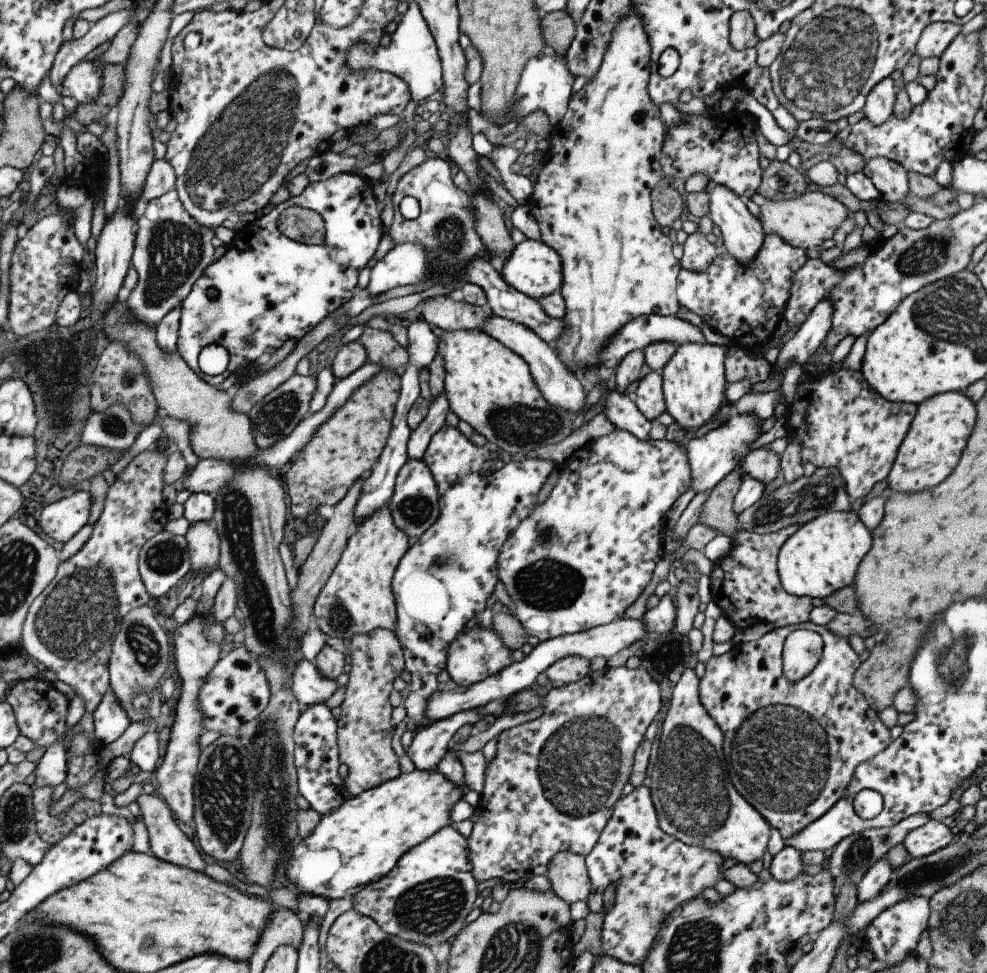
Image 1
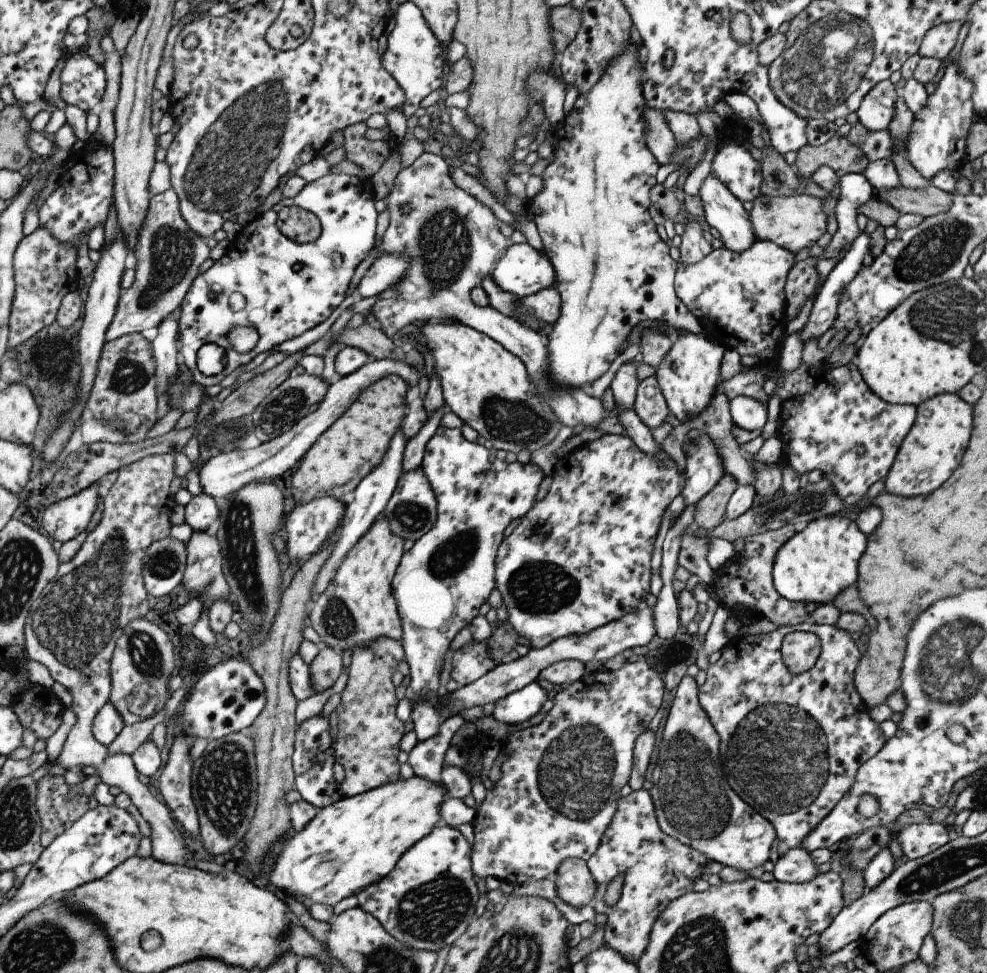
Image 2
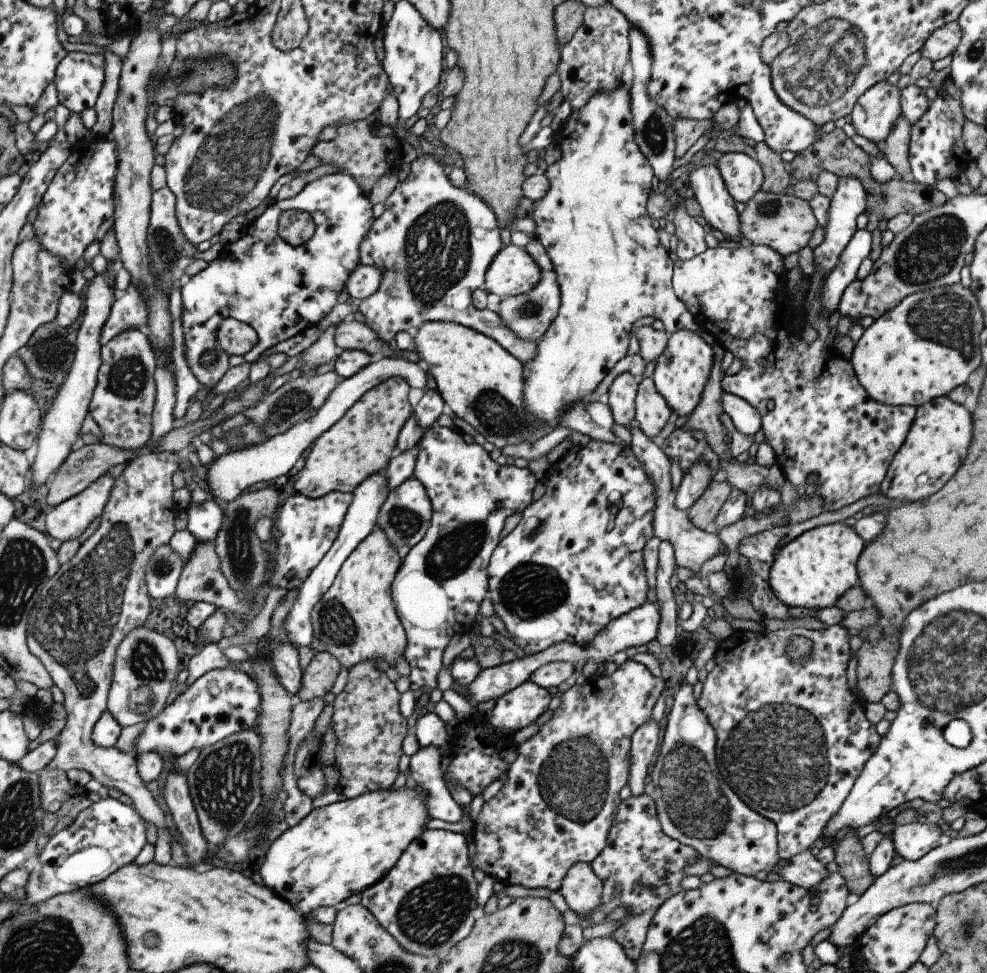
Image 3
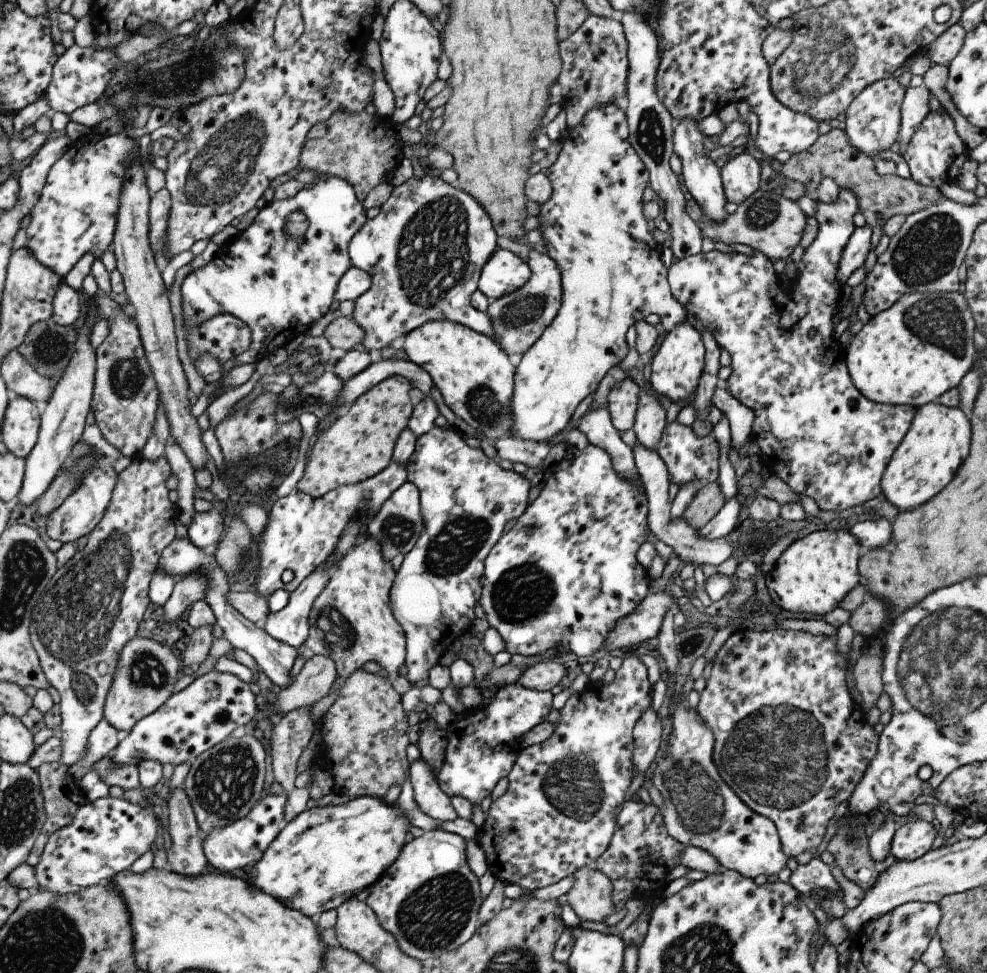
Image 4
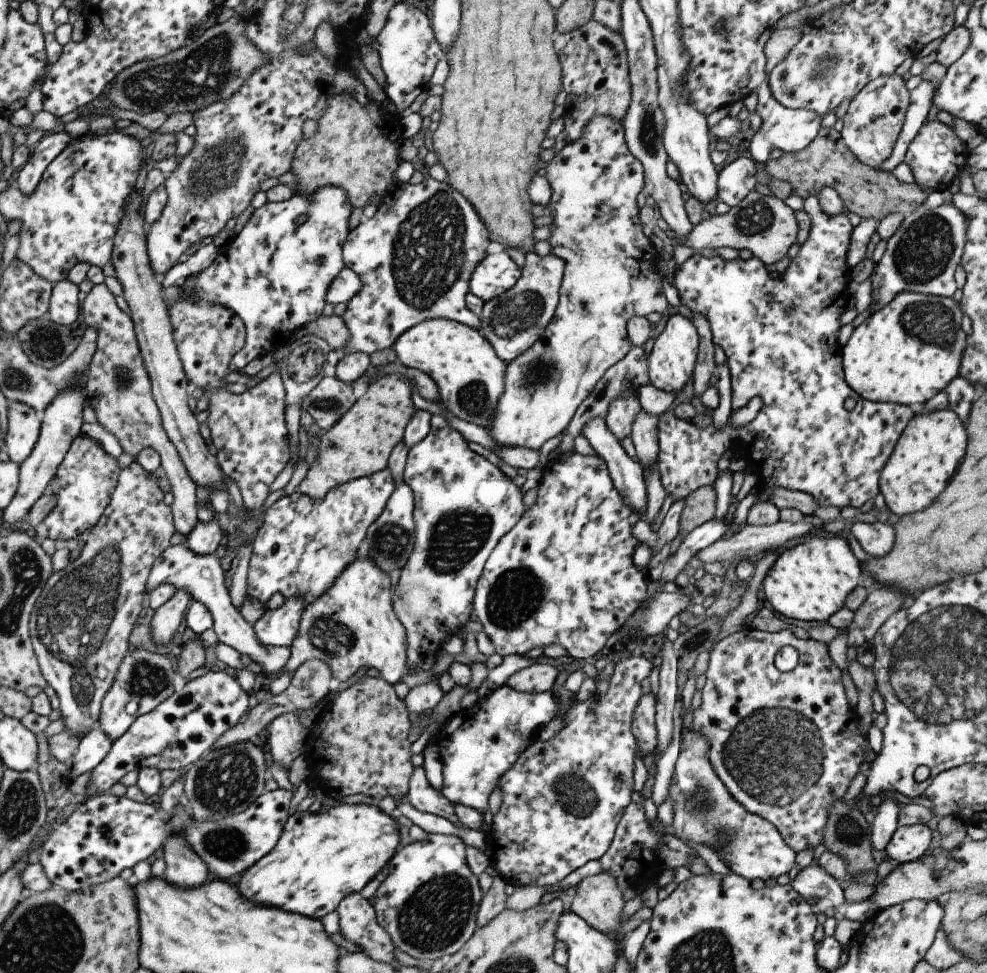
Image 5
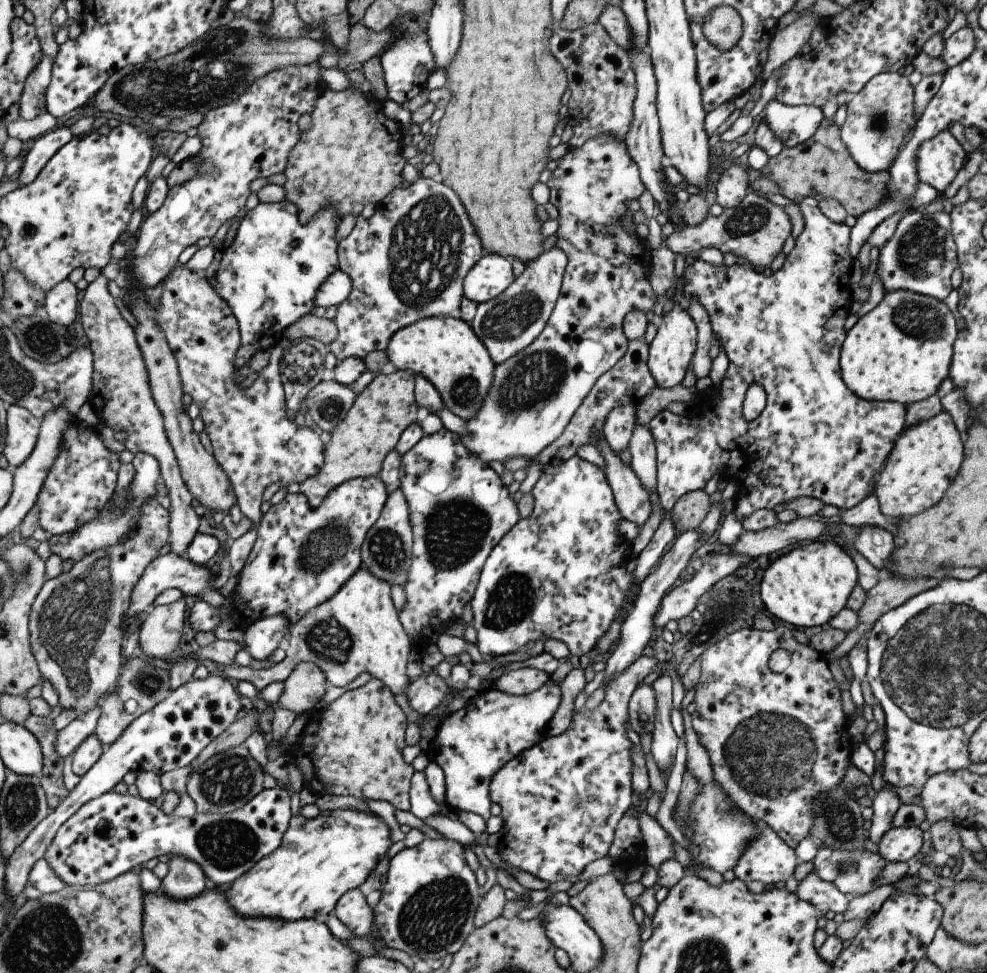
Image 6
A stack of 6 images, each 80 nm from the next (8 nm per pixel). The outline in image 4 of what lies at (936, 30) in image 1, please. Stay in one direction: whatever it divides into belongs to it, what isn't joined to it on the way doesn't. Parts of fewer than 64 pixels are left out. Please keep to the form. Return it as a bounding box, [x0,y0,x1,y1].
[924,22,964,66]

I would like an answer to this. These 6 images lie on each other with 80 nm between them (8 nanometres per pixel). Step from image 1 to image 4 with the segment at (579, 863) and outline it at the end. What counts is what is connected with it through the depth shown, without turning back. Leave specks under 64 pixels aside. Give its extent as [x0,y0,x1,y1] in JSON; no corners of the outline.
[565,867,614,922]

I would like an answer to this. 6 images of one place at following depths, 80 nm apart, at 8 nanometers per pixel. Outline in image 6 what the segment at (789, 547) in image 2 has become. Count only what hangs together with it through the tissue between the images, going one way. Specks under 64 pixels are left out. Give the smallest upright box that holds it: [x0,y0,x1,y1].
[759,540,857,628]

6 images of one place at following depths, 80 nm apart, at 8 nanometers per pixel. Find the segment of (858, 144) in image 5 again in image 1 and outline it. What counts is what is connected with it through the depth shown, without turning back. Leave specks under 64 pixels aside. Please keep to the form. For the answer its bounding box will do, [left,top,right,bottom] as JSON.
[862,77,897,125]

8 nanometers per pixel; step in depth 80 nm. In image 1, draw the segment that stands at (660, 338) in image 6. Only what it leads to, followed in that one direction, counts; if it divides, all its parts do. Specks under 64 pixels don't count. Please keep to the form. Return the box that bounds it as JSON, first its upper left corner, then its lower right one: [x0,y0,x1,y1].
[662,343,725,432]

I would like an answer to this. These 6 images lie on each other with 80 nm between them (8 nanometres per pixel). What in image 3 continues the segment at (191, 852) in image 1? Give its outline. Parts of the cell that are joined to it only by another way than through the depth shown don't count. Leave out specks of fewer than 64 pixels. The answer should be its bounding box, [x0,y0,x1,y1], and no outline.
[26,452,180,865]

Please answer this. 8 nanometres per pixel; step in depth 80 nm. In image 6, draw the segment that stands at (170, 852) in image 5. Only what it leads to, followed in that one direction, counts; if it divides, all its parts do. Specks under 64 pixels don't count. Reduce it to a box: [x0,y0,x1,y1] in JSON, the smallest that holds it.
[160,855,205,899]

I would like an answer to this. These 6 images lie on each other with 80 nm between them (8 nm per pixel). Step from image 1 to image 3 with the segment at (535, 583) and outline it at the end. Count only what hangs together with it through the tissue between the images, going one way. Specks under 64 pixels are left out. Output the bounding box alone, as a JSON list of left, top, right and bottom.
[487,439,656,655]

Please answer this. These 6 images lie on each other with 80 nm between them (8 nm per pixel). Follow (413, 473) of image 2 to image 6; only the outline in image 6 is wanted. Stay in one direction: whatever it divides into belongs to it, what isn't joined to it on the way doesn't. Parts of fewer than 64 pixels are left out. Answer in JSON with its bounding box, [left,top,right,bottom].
[360,487,412,586]

